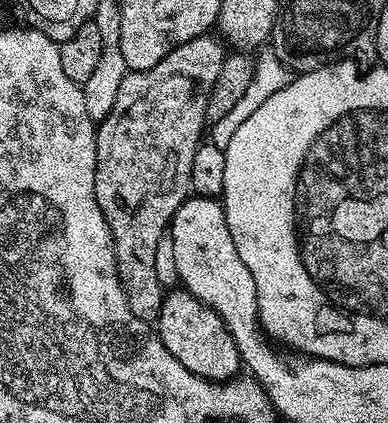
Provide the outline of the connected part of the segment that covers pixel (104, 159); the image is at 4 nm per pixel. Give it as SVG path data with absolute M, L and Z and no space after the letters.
M204 34L177 46L149 70L128 71L127 76L121 78L113 110L98 121L95 130L97 206L101 206L105 222L109 222L119 281L129 310L133 310L137 318L148 322L158 321L165 295L163 284L157 282L157 242L161 242L168 231L173 214L192 195L193 154L205 136L207 103L217 82L217 74L221 74L225 59L223 48L224 41L218 35Z

